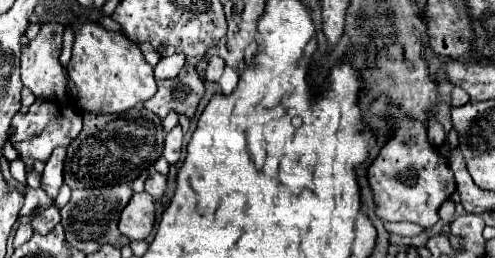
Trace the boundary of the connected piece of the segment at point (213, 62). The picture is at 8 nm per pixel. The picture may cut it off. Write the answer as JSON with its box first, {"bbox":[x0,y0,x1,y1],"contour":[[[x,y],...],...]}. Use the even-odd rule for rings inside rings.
{"bbox":[204,56,226,82],"contour":[[[212,56],[208,60],[208,68],[206,68],[204,78],[208,82],[218,82],[220,76],[222,76],[222,72],[224,72],[224,68],[226,68],[226,62],[222,62],[222,58],[218,58],[218,56]]]}

